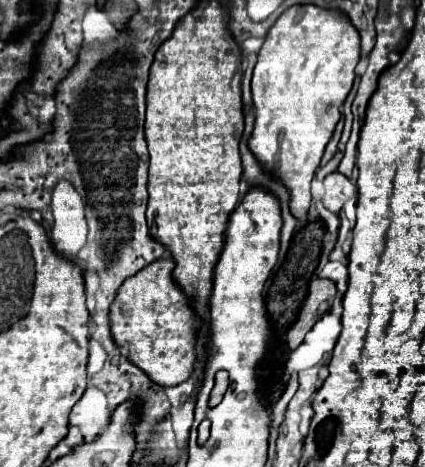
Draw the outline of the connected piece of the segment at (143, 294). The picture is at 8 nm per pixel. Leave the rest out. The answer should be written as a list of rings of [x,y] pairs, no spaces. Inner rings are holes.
[[[161,258],[145,266],[145,270],[125,280],[125,286],[119,288],[111,304],[111,330],[113,330],[113,338],[117,346],[127,346],[127,352],[129,352],[127,358],[135,366],[139,366],[159,386],[175,386],[185,382],[191,376],[195,360],[197,360],[197,340],[201,330],[201,318],[189,306],[189,298],[185,296],[181,286],[175,282],[173,268],[175,268],[173,258]]]

